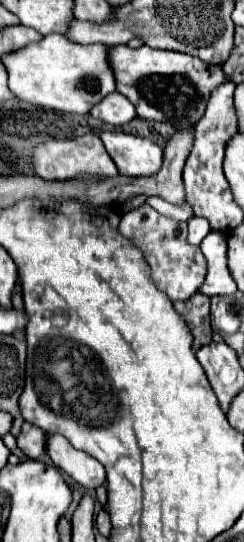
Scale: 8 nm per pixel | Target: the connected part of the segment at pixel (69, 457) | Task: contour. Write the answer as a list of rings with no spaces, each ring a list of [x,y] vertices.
[[[47,435],[45,451],[51,457],[53,465],[65,471],[71,479],[75,479],[85,489],[95,489],[105,483],[105,469],[103,465],[91,457],[89,453],[83,453],[81,449],[75,449],[65,437],[59,435]]]

